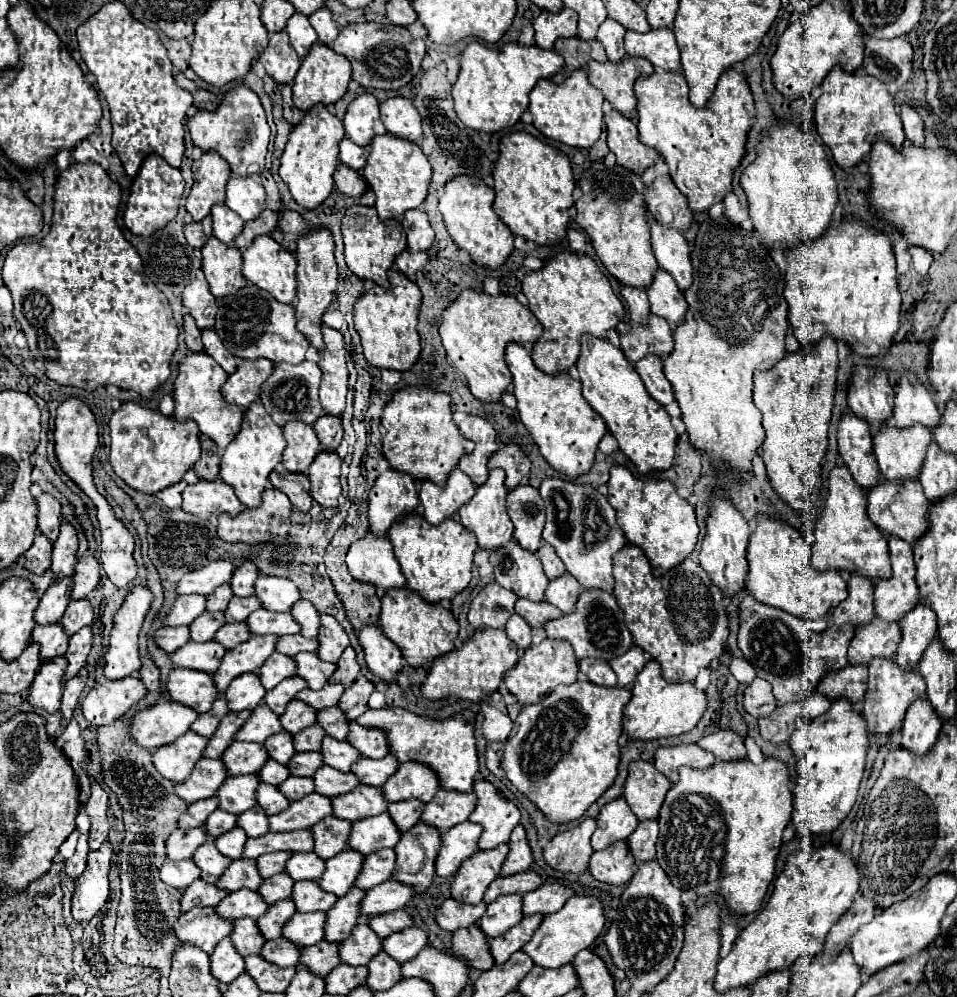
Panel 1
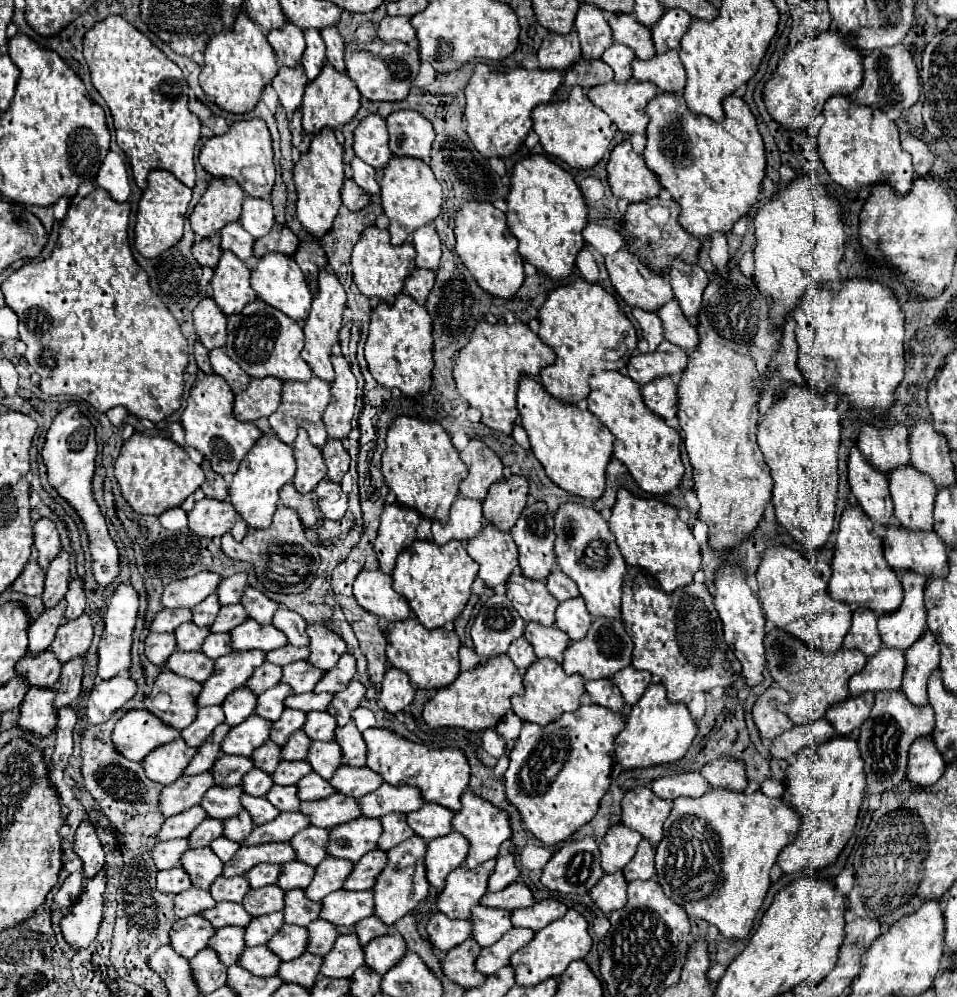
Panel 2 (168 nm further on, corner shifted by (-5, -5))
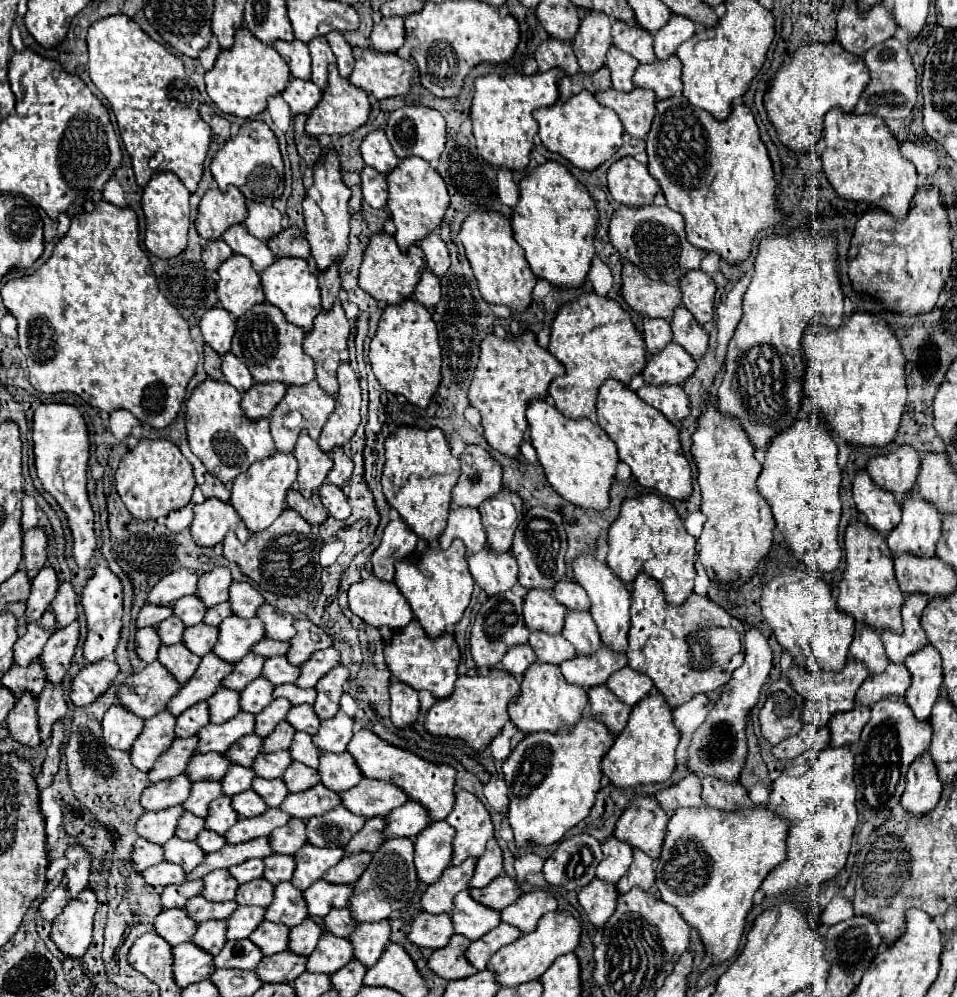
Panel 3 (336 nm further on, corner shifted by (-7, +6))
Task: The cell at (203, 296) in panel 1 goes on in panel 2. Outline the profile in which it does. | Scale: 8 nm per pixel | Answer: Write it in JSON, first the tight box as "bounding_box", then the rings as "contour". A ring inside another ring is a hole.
{"bounding_box":[194,297,226,351],"contour":[[[210,297],[194,309],[194,329],[208,351],[226,345],[226,315]]]}

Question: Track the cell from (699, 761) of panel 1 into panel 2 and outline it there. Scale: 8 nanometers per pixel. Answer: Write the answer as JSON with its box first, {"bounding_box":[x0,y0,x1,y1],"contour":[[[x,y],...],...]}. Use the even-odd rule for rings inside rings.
{"bounding_box":[652,771,708,801],"contour":[[[700,771],[692,773],[682,773],[682,775],[672,775],[672,777],[662,777],[652,783],[652,791],[666,801],[674,801],[678,797],[702,797],[708,787],[706,779],[702,779]]]}

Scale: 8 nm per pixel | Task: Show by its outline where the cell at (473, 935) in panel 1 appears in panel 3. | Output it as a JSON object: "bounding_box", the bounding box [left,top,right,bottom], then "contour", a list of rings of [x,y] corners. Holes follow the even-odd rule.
{"bounding_box":[428,934,478,980],"contour":[[[454,934],[452,940],[448,942],[448,946],[434,950],[432,956],[428,958],[428,966],[442,978],[446,980],[458,980],[458,978],[468,978],[472,974],[476,974],[478,970],[472,968],[472,964],[468,964],[464,952],[470,946],[470,942],[466,940],[466,936],[458,936]]]}

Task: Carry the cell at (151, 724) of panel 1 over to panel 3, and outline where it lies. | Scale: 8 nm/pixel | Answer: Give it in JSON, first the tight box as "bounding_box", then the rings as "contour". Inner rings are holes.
{"bounding_box":[102,704,144,750],"contour":[[[114,704],[102,720],[102,732],[106,738],[106,744],[118,750],[128,750],[136,742],[136,736],[140,736],[140,728],[144,728],[144,720],[140,716],[128,712],[128,708]]]}

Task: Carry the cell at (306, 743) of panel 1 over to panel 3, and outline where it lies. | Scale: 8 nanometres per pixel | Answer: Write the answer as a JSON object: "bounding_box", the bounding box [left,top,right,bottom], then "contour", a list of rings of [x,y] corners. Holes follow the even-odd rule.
{"bounding_box":[262,720,296,752],"contour":[[[282,720],[276,730],[272,732],[272,736],[264,738],[264,748],[262,752],[278,752],[278,750],[288,750],[288,744],[292,742],[292,736],[296,734],[296,730],[292,728],[292,724],[288,724],[286,720]]]}

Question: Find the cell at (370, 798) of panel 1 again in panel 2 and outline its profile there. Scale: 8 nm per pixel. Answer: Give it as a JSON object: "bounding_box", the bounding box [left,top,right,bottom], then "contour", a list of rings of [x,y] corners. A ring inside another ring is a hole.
{"bounding_box":[300,795,362,829],"contour":[[[328,795],[318,801],[302,803],[300,813],[308,817],[310,825],[330,829],[338,823],[348,823],[350,819],[358,819],[362,813],[358,811],[358,801],[346,795]]]}

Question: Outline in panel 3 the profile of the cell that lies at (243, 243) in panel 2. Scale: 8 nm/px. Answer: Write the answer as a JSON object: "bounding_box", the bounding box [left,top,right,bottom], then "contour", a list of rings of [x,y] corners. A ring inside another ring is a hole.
{"bounding_box":[222,224,274,272],"contour":[[[234,224],[232,228],[228,228],[228,232],[224,232],[222,240],[236,252],[236,254],[242,254],[246,258],[250,258],[252,266],[256,272],[262,272],[266,266],[270,266],[274,262],[274,256],[272,252],[268,250],[268,246],[254,238],[246,228],[244,224]]]}

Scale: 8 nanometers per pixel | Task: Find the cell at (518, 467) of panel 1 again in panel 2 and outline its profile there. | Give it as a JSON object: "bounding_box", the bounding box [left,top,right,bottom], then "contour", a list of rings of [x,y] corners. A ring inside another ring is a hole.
{"bounding_box":[482,477,528,531],"contour":[[[508,477],[502,483],[494,483],[486,501],[482,503],[482,515],[486,523],[500,531],[510,531],[528,501],[528,481],[524,477]]]}

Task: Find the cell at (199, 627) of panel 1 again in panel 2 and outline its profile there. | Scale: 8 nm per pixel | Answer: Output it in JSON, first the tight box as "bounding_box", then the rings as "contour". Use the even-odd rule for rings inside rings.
{"bounding_box":[174,623,210,651],"contour":[[[182,623],[180,627],[174,629],[176,647],[180,651],[200,651],[202,639],[206,639],[208,633],[210,633],[210,629],[194,627],[194,623]]]}

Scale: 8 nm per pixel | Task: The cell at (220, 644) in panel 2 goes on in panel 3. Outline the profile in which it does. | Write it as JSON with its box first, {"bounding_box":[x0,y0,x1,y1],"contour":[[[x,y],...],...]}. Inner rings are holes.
{"bounding_box":[184,622,218,656],"contour":[[[200,622],[192,628],[186,628],[184,644],[188,644],[188,648],[194,654],[204,656],[204,654],[212,652],[212,644],[216,644],[216,636],[218,636],[218,628],[212,628],[210,624]]]}

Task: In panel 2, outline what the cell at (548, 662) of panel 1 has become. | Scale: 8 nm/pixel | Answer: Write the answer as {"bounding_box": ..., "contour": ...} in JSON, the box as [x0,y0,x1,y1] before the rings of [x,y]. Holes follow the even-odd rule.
{"bounding_box":[512,659,584,725],"contour":[[[538,659],[534,661],[526,673],[524,673],[524,689],[526,693],[512,699],[512,711],[528,723],[538,723],[538,725],[548,725],[556,719],[560,719],[560,715],[576,711],[580,707],[580,697],[584,695],[584,683],[582,679],[578,679],[578,675],[568,677],[562,667],[558,667],[558,663],[554,663],[552,659]]]}

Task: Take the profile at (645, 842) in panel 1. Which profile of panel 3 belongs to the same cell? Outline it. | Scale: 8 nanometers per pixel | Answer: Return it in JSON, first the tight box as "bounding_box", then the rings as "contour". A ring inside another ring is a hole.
{"bounding_box":[616,850,654,894],"contour":[[[634,850],[634,862],[616,884],[620,894],[628,892],[634,886],[640,886],[644,890],[654,886],[654,860],[646,852],[640,852],[640,850]]]}

